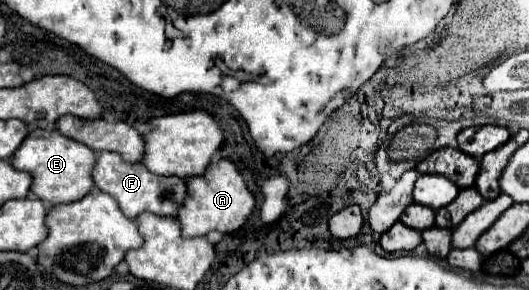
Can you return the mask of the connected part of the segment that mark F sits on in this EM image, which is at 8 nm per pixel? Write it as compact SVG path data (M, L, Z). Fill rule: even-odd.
M103 151L97 157L95 173L93 173L95 185L103 193L111 193L111 197L117 199L121 211L129 219L137 219L139 213L155 213L159 217L175 217L183 205L183 199L187 195L187 181L181 177L163 177L151 173L143 163L127 163L119 157L119 153Z

